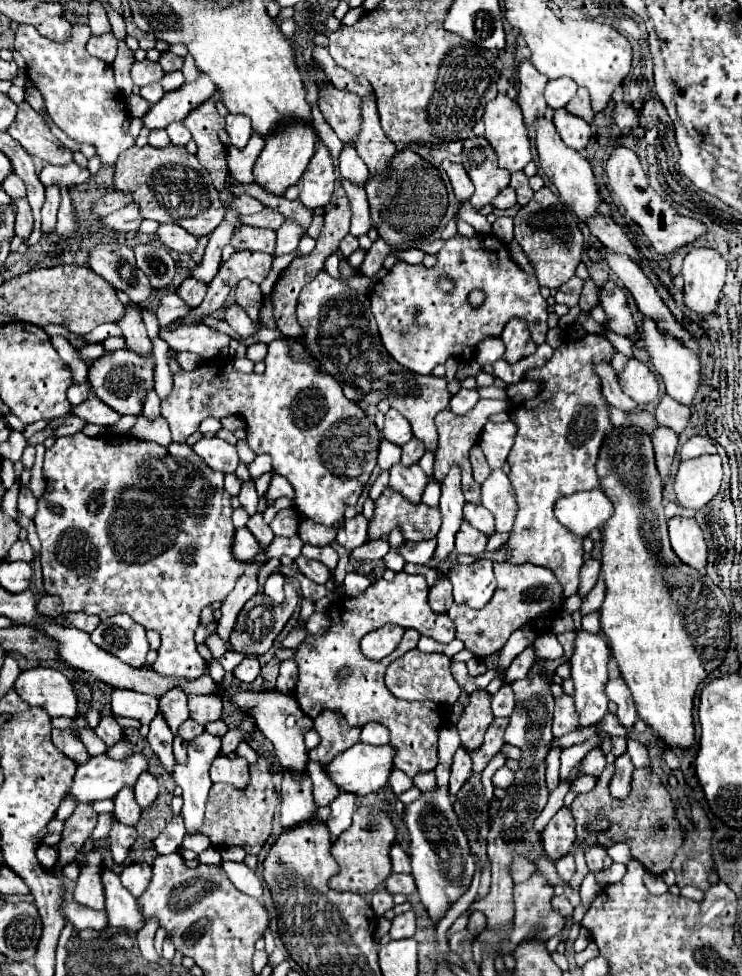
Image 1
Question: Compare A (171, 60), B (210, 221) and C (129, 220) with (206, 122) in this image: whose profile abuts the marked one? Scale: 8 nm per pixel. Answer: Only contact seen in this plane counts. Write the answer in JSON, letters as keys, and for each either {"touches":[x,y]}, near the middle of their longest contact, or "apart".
{"A":"apart","B":{"touches":[208,174]},"C":"apart"}

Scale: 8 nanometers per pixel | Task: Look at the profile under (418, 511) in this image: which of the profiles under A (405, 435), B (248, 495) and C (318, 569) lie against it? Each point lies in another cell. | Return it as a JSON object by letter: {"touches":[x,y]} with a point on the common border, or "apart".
{"A":"apart","B":"apart","C":"apart"}

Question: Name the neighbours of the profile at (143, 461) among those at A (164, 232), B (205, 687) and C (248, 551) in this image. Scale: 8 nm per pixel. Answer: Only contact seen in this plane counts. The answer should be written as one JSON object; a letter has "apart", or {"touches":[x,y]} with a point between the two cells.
{"A":"apart","B":{"touches":[192,679]},"C":{"touches":[233,550]}}

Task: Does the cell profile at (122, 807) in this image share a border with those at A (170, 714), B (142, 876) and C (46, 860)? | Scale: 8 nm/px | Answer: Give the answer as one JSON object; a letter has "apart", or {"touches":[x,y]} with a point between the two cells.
{"A":"apart","B":"apart","C":"apart"}

